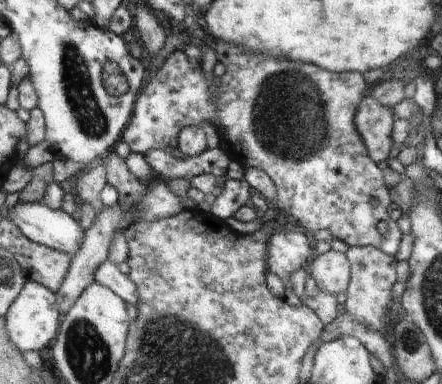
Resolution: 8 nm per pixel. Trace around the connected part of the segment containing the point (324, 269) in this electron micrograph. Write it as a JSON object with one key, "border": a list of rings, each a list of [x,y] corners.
{"border":[[[333,249],[318,254],[313,264],[307,265],[307,270],[309,276],[315,279],[317,288],[333,296],[346,292],[352,282],[352,268],[348,256]]]}

